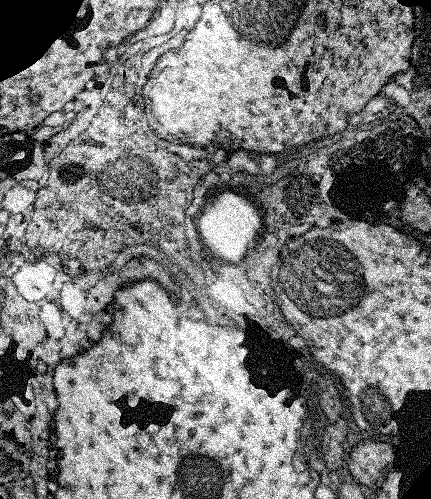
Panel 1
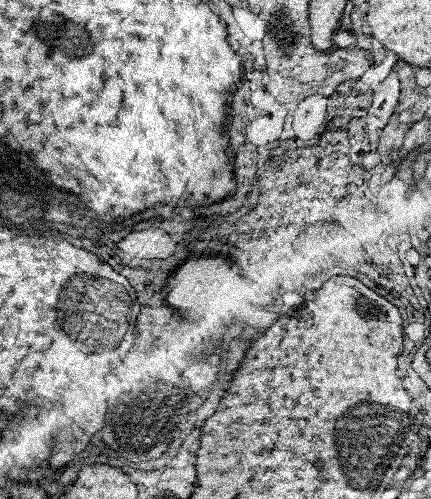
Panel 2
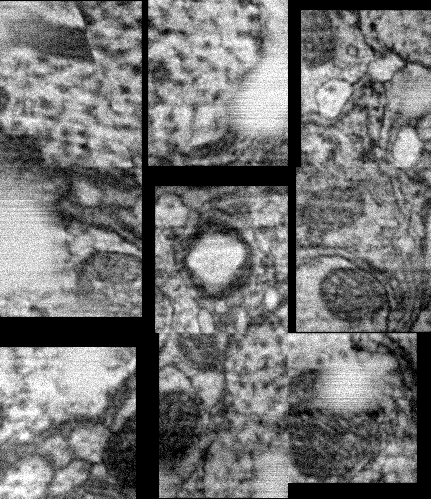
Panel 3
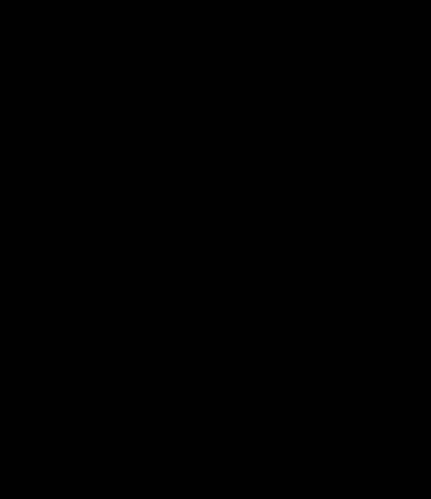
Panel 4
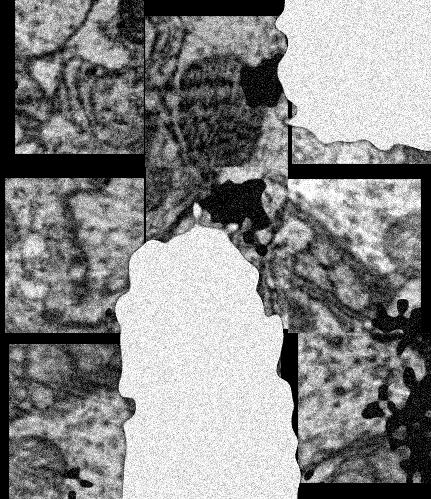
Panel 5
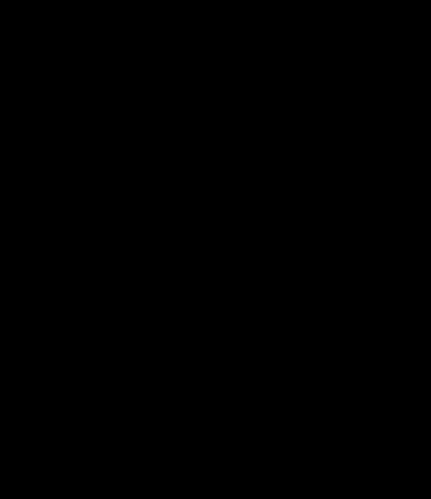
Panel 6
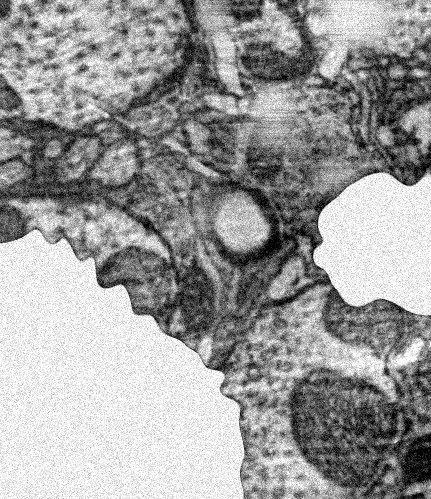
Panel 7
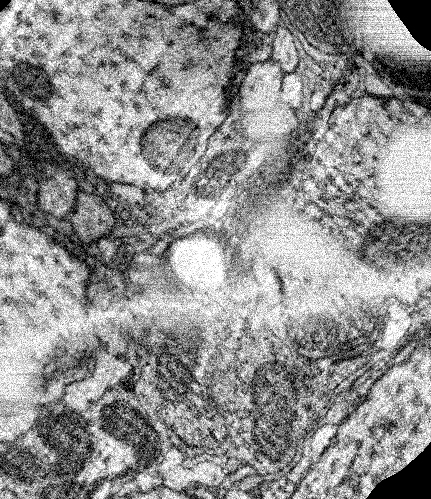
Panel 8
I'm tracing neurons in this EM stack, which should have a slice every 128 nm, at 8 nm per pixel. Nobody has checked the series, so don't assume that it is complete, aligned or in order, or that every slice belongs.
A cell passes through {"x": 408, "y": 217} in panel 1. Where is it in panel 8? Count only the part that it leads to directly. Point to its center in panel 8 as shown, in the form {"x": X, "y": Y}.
{"x": 262, "y": 91}

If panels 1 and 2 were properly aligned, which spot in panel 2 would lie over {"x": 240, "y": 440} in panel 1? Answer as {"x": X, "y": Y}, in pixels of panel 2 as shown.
{"x": 66, "y": 107}

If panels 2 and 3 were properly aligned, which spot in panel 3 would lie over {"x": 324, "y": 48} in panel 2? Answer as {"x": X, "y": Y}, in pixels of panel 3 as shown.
{"x": 341, "y": 44}

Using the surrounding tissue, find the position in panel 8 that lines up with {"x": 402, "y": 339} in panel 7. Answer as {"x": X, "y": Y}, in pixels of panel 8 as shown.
{"x": 378, "y": 327}

